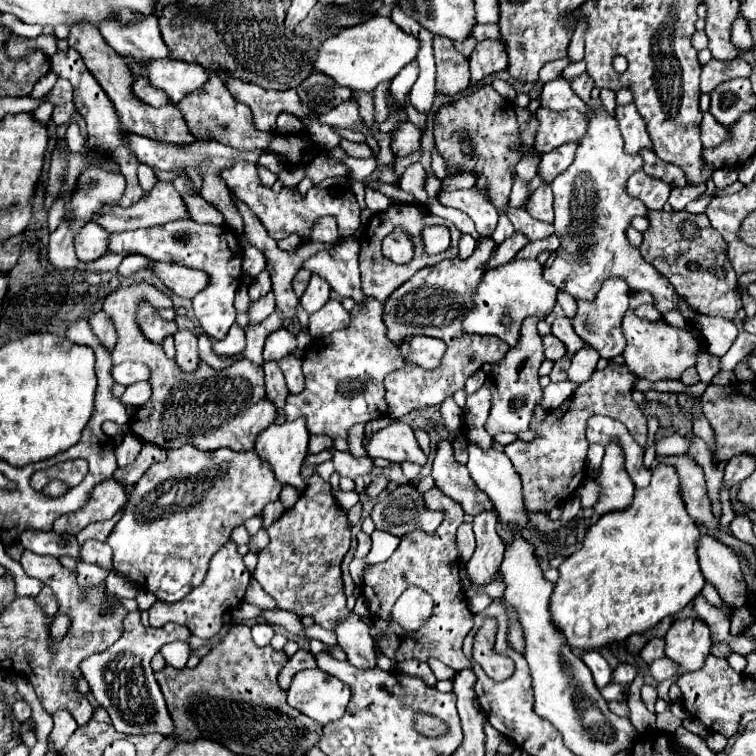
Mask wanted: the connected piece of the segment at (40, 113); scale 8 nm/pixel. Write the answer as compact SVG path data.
M44 103L44 105L40 105L36 111L32 111L32 115L34 115L38 121L42 121L42 123L48 123L48 121L52 119L52 113L54 113L54 105L52 105L52 103Z

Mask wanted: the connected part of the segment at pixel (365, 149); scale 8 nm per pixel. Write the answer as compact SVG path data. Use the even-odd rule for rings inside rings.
M342 139L342 141L340 141L340 147L342 147L350 157L356 157L356 159L372 157L372 149L370 149L368 143L352 143L352 141Z

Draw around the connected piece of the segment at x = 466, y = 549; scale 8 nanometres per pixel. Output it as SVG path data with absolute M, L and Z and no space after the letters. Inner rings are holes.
M464 523L458 529L458 551L460 551L460 559L472 557L472 553L476 551L476 541L474 541L474 533L472 533L470 523Z

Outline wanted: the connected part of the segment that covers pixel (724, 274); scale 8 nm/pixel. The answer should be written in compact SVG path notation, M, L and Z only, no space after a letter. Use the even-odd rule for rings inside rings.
M648 211L648 219L650 219L650 229L644 233L644 241L640 245L640 253L644 255L644 259L652 263L660 273L664 273L668 281L672 281L674 289L686 299L692 311L700 315L708 315L708 317L732 319L736 311L742 309L742 299L740 299L740 291L736 285L736 273L728 265L728 259L724 257L724 239L710 225L708 217L704 213L694 215L688 211L672 211L672 213Z

